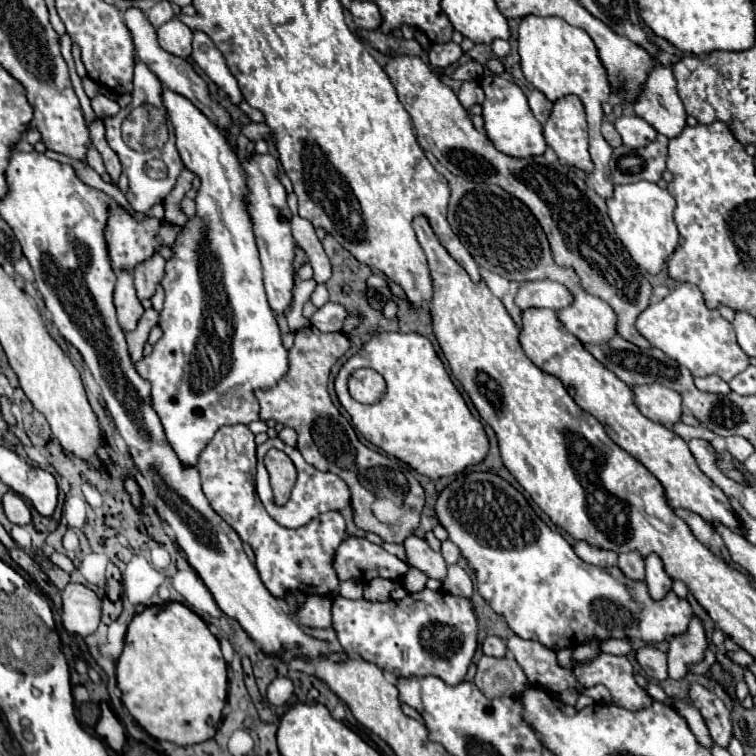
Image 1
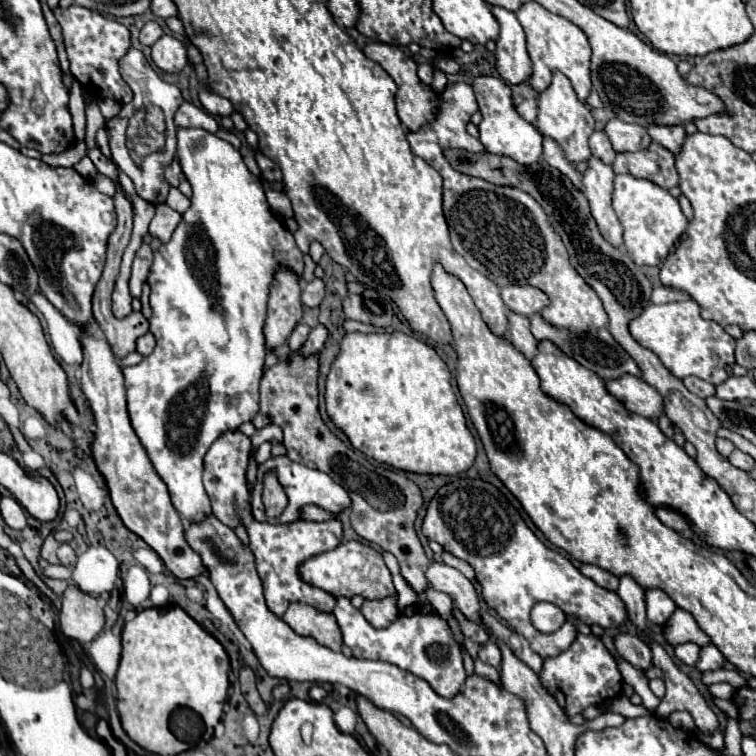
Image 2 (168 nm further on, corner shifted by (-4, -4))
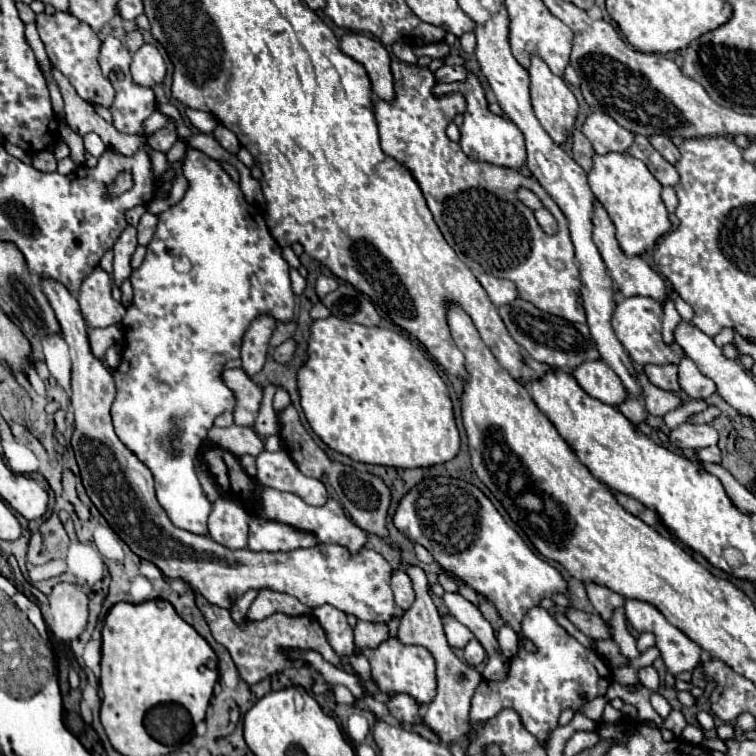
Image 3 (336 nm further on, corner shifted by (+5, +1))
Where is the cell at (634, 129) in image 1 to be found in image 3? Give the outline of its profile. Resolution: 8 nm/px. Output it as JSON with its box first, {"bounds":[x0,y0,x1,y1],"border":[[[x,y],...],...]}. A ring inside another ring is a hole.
{"bounds":[583,112,633,154],"border":[[[593,112],[583,124],[583,134],[591,140],[597,154],[625,152],[633,144],[633,134],[609,118],[605,112]]]}

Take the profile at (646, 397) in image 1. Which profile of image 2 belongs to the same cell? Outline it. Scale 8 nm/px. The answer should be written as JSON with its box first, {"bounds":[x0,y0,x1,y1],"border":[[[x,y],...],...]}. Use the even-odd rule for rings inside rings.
{"bounds":[606,375,662,419],"border":[[[622,375],[618,379],[610,379],[606,381],[606,391],[636,415],[642,415],[646,419],[658,419],[662,415],[660,393],[640,377]]]}

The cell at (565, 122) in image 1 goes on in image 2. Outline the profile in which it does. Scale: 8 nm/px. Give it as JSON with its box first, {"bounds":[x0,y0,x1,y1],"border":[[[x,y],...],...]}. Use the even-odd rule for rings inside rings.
{"bounds":[536,71,594,163],"border":[[[554,71],[552,83],[546,91],[540,93],[538,97],[538,119],[536,127],[540,129],[542,135],[552,137],[564,151],[570,163],[580,163],[590,157],[590,147],[588,147],[588,137],[594,131],[594,117],[590,109],[576,97],[570,81],[566,75],[560,71]]]}

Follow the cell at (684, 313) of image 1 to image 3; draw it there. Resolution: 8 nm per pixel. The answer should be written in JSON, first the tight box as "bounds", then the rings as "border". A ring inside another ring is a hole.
{"bounds":[611,296,685,366],"border":[[[631,296],[631,298],[621,298],[617,302],[617,308],[615,308],[613,320],[611,320],[613,330],[635,364],[665,366],[665,364],[679,364],[681,358],[685,358],[685,352],[681,350],[681,346],[675,340],[671,344],[665,344],[665,340],[661,336],[661,320],[663,320],[663,304],[653,298]]]}

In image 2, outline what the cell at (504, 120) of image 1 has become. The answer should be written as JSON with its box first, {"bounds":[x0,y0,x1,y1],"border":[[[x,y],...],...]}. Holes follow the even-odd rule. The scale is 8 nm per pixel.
{"bounds":[472,75,542,165],"border":[[[480,75],[472,81],[472,89],[478,99],[478,107],[482,113],[482,121],[478,125],[478,139],[488,153],[510,157],[522,165],[532,165],[542,157],[542,133],[528,121],[524,121],[512,103],[510,85],[504,83],[500,77]]]}

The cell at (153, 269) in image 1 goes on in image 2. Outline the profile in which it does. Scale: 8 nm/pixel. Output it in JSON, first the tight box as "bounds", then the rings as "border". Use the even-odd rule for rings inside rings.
{"bounds":[130,243,152,297],"border":[[[142,243],[132,263],[132,275],[130,275],[130,295],[132,297],[140,297],[142,285],[146,283],[148,273],[150,273],[150,265],[152,265],[152,249],[148,243]]]}

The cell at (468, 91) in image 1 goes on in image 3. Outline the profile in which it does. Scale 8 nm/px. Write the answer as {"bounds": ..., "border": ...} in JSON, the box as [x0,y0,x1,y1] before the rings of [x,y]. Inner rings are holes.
{"bounds":[375,58,585,322],"border":[[[395,58],[391,70],[395,76],[395,102],[375,100],[381,148],[387,156],[393,156],[413,172],[439,230],[457,252],[459,260],[475,274],[493,274],[511,280],[519,290],[519,298],[543,312],[569,322],[585,322],[581,278],[567,218],[553,198],[535,178],[525,178],[521,172],[507,166],[473,160],[461,150],[459,142],[447,138],[445,130],[449,120],[461,114],[467,102],[459,92],[435,96],[435,76],[429,68],[405,64]],[[519,188],[535,192],[543,206],[555,216],[559,226],[555,234],[543,232],[535,212],[517,198]]]}

